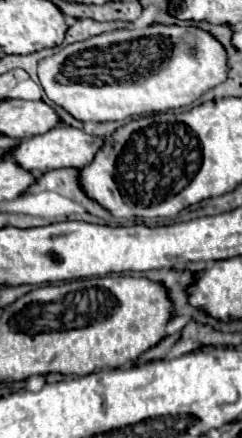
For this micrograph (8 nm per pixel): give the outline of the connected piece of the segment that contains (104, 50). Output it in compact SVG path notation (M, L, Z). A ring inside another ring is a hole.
M152 24L138 30L114 30L84 42L70 44L38 62L38 78L48 100L64 108L76 120L112 122L190 106L206 90L226 80L226 52L220 42L198 28Z

